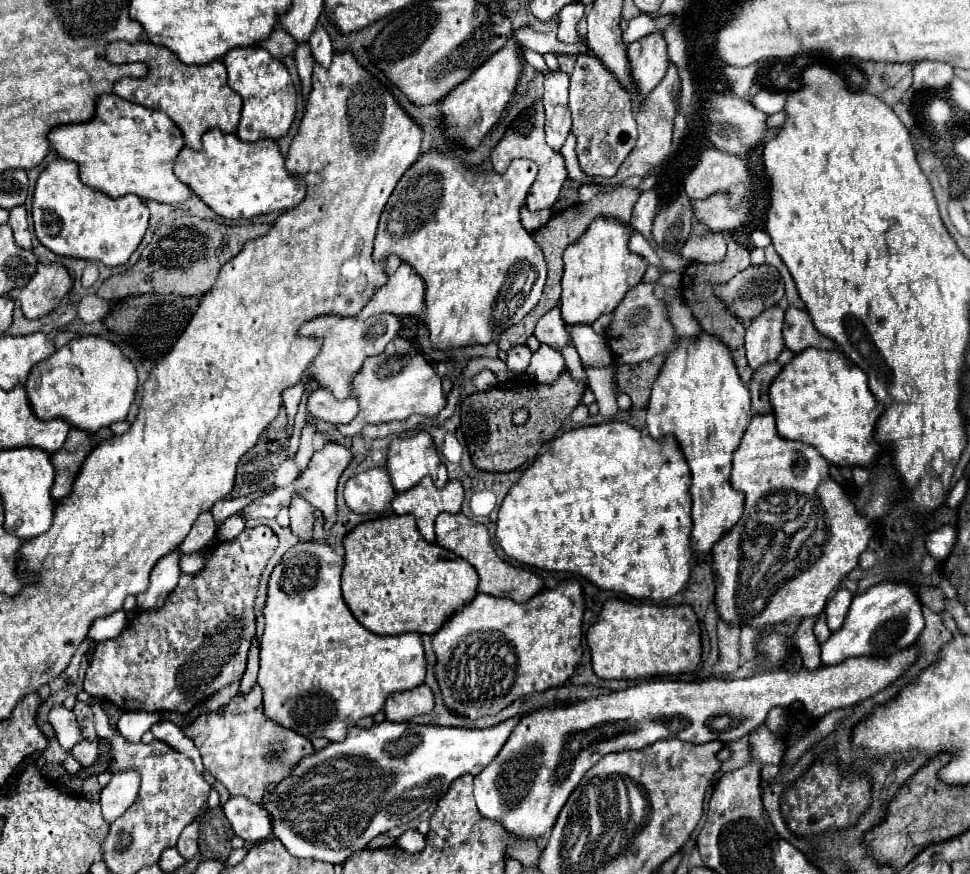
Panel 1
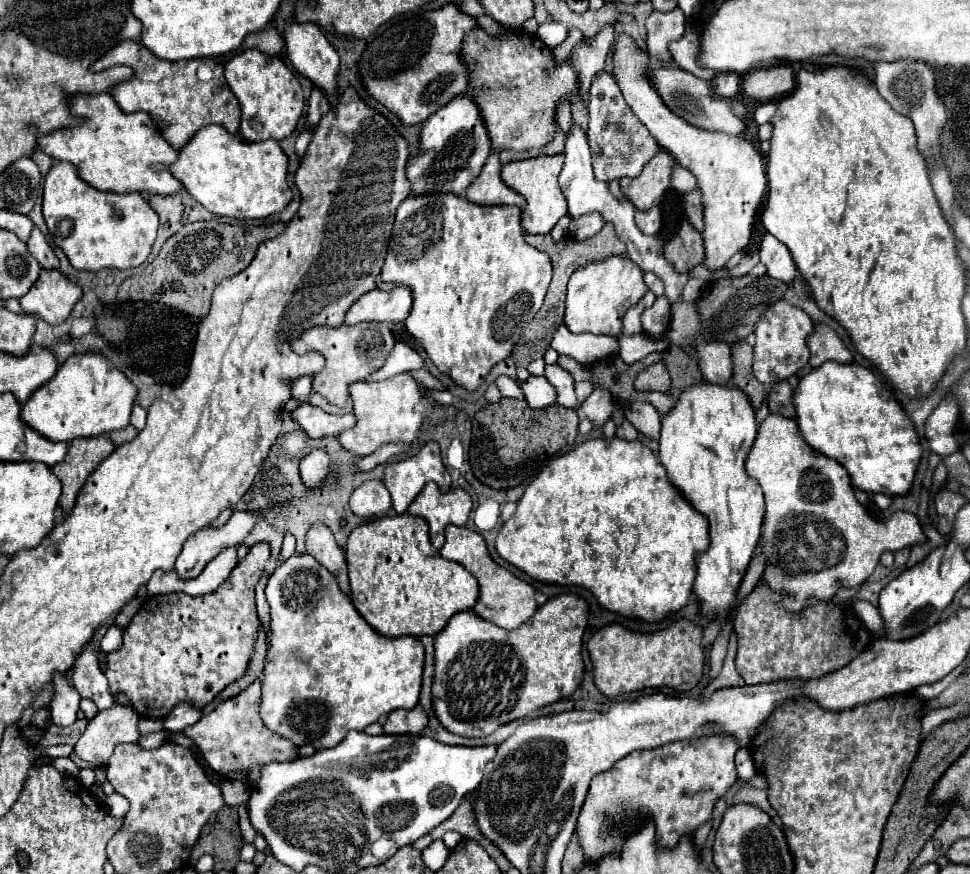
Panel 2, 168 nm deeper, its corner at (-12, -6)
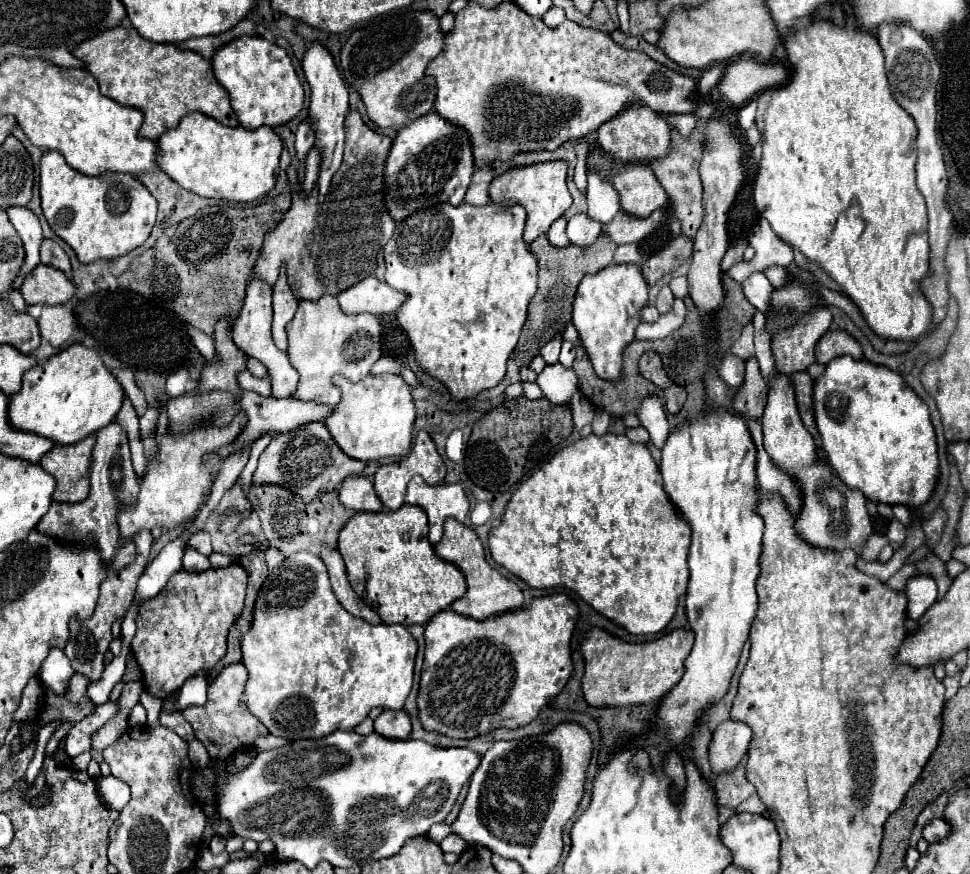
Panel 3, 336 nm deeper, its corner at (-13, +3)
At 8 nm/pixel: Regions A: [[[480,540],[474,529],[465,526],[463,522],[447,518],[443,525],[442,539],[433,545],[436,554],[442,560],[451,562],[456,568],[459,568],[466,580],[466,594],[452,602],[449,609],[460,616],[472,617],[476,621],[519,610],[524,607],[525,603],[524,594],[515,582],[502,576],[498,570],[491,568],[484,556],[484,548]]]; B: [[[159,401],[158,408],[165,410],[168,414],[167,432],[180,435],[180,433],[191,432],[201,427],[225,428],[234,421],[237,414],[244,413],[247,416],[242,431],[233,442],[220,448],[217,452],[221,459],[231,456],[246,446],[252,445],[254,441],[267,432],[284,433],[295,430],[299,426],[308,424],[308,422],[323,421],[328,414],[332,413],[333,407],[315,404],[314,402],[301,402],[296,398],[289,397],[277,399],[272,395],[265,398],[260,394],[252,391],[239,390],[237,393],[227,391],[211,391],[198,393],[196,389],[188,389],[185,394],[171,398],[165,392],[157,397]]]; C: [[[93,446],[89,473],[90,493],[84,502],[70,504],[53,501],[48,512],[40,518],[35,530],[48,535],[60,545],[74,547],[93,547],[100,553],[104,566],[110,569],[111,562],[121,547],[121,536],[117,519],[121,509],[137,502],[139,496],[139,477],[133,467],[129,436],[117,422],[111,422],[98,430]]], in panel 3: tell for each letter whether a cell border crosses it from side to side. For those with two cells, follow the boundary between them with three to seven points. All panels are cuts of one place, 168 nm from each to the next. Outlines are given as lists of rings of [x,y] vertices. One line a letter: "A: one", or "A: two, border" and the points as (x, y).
A: one
B: one
C: one

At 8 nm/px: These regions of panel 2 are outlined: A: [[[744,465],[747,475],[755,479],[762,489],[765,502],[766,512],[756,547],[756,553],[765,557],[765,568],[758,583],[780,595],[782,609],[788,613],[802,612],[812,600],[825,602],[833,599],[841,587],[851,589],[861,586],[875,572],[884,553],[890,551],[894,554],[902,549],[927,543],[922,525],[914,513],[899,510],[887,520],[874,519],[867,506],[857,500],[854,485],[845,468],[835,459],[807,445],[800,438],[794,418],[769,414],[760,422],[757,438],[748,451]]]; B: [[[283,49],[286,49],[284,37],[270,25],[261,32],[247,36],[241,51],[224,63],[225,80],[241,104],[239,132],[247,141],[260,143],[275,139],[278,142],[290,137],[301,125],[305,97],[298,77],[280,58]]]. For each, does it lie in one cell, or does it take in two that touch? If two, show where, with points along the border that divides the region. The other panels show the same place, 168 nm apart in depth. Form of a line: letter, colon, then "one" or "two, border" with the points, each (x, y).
A: one
B: two, border (241, 50), (254, 47), (265, 53), (279, 56)

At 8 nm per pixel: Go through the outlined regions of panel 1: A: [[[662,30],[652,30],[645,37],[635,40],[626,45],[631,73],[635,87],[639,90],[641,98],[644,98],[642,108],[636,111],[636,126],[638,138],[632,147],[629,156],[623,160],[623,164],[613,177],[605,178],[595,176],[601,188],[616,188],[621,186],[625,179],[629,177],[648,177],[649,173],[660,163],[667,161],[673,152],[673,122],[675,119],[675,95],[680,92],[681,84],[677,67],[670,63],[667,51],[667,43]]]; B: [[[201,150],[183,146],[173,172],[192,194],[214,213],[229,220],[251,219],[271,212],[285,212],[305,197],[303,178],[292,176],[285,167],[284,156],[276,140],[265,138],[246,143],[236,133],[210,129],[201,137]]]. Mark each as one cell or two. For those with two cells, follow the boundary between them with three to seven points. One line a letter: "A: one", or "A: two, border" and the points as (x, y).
A: two, border (670, 63), (660, 81), (645, 98)
B: one

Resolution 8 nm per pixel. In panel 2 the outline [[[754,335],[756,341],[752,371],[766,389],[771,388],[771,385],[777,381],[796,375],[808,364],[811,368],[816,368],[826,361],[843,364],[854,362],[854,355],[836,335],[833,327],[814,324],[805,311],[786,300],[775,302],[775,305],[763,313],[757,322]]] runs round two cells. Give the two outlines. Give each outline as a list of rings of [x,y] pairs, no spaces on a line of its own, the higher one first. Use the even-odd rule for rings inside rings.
[[[789,301],[775,302],[775,305],[763,313],[754,332],[756,341],[752,371],[766,389],[771,388],[771,385],[777,381],[796,375],[800,369],[808,365],[810,354],[806,339],[813,331],[813,321],[805,311],[791,305]]]
[[[814,324],[814,331],[807,336],[811,368],[820,367],[826,361],[836,363],[854,362],[854,355],[846,344],[836,335],[833,327],[825,324]]]

